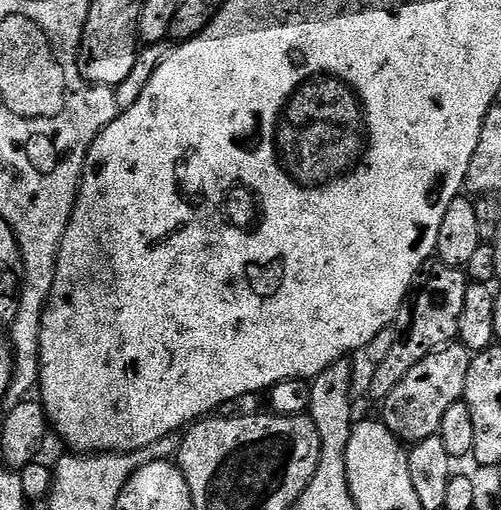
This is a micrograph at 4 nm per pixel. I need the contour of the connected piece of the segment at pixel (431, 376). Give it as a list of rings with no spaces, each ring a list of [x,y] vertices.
[[[459,342],[422,358],[422,362],[418,362],[418,366],[414,366],[414,370],[410,370],[410,374],[406,374],[406,378],[402,378],[383,400],[382,423],[402,442],[419,442],[437,435],[442,418],[446,418],[446,410],[461,403],[472,359],[468,349]]]

